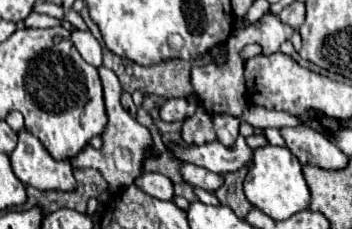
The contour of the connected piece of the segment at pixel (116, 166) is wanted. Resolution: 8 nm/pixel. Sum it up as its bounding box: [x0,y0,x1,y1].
[70,67,152,195]

